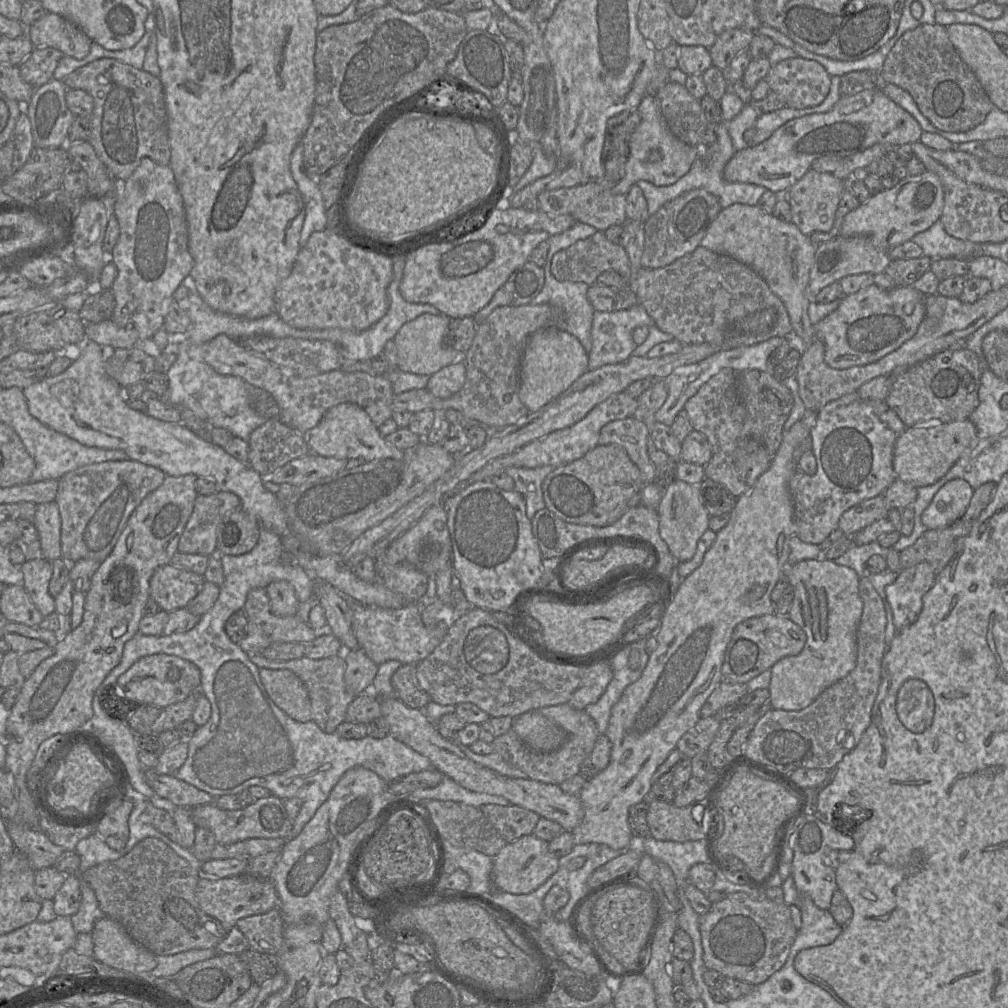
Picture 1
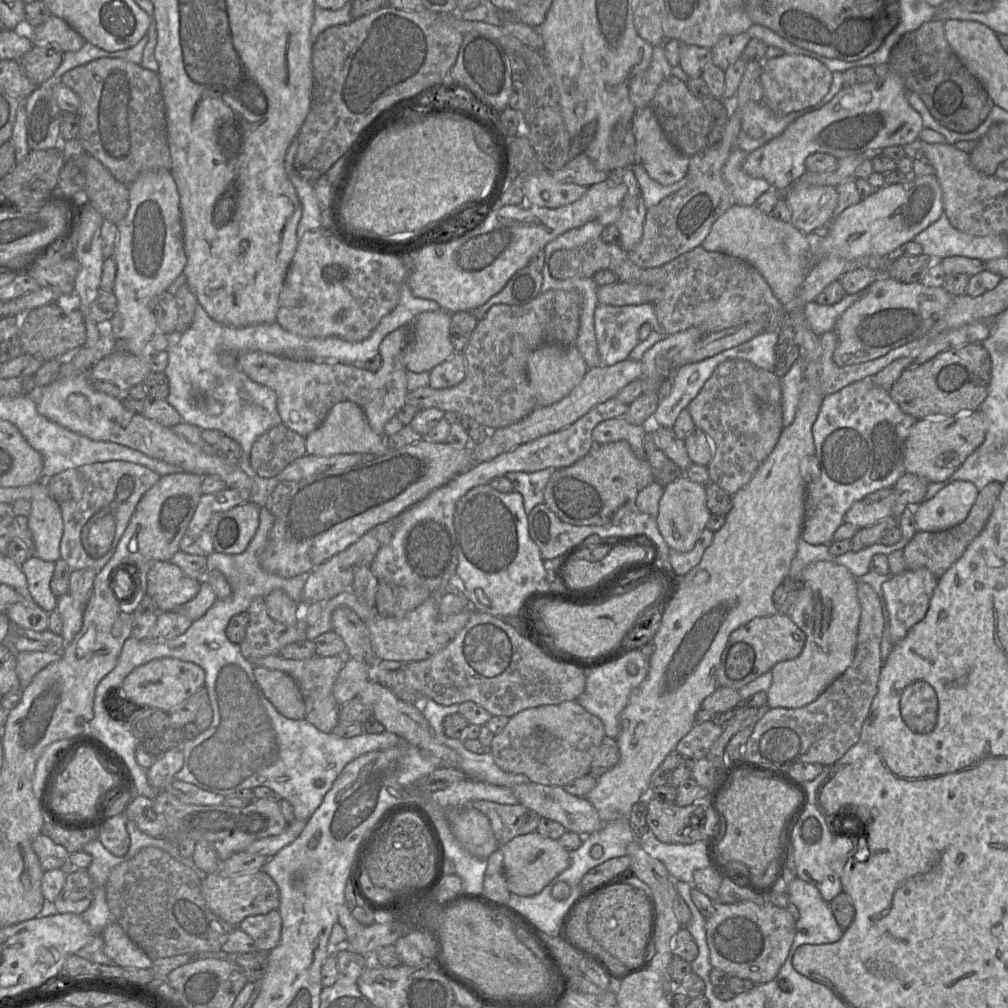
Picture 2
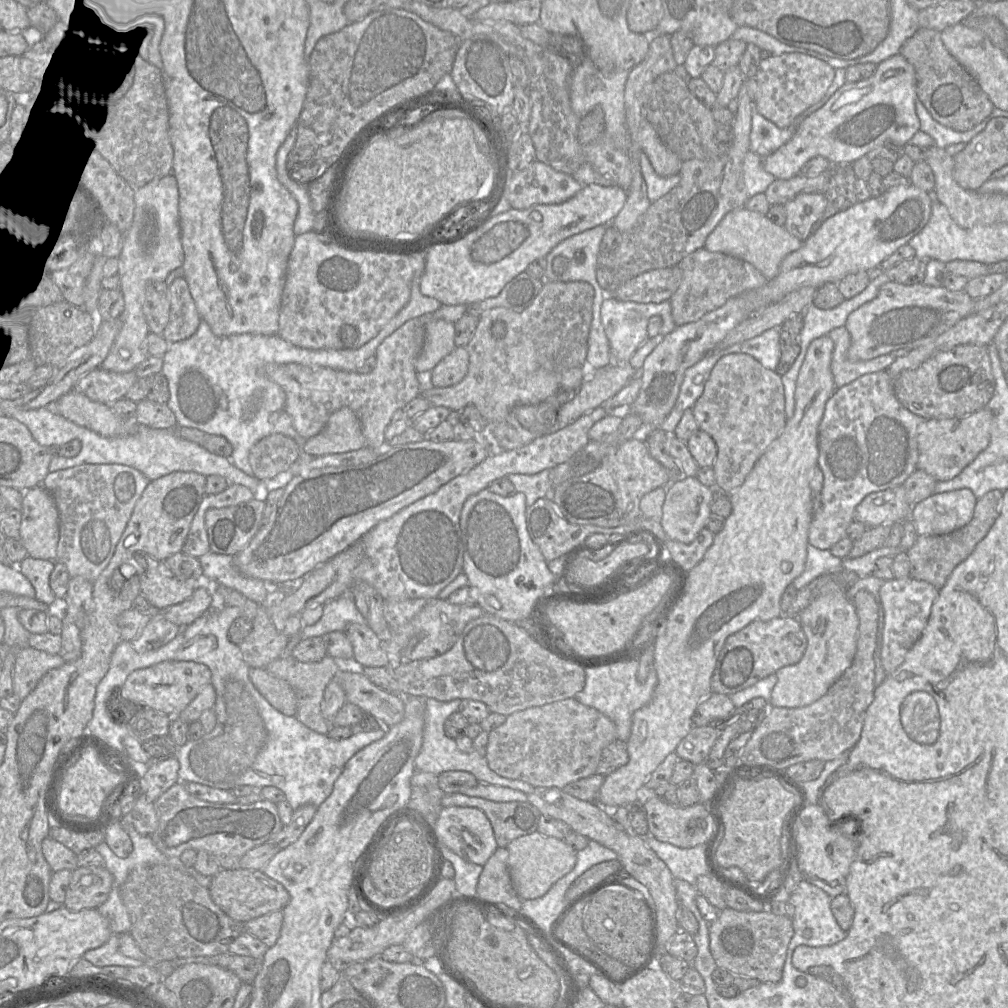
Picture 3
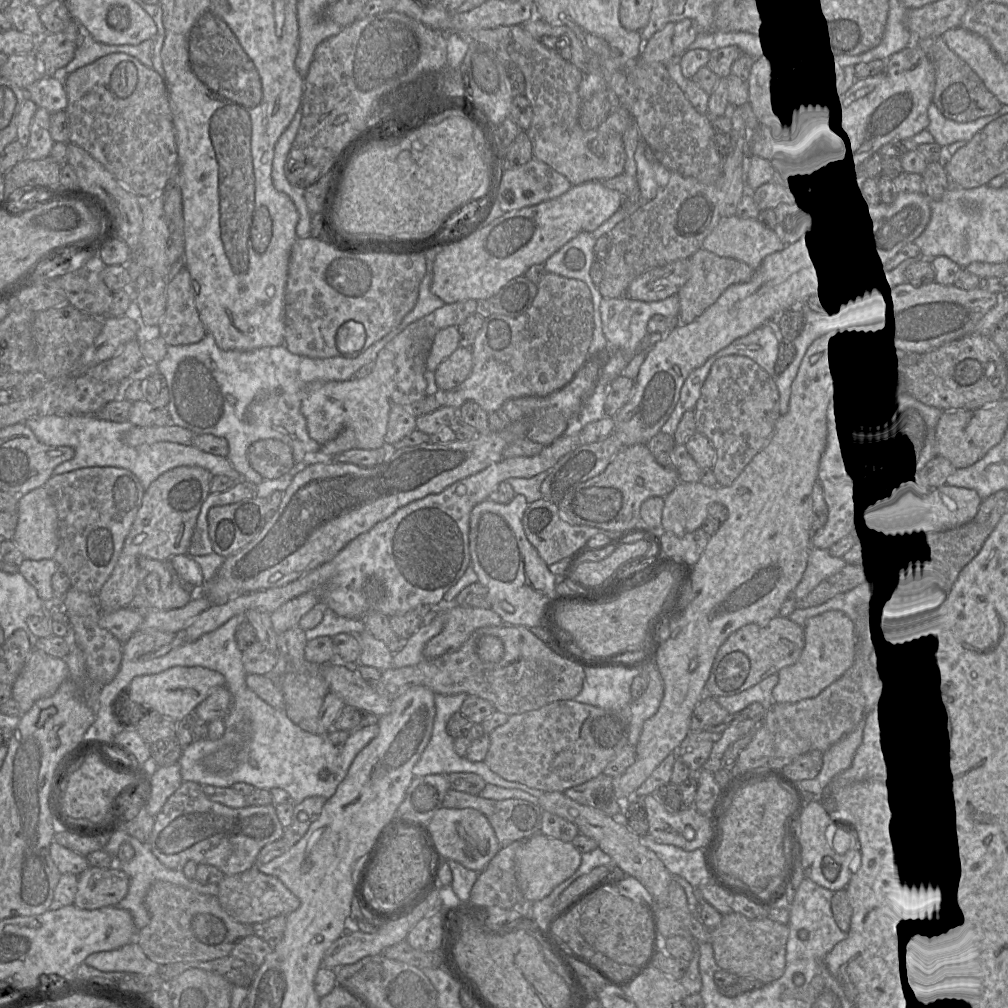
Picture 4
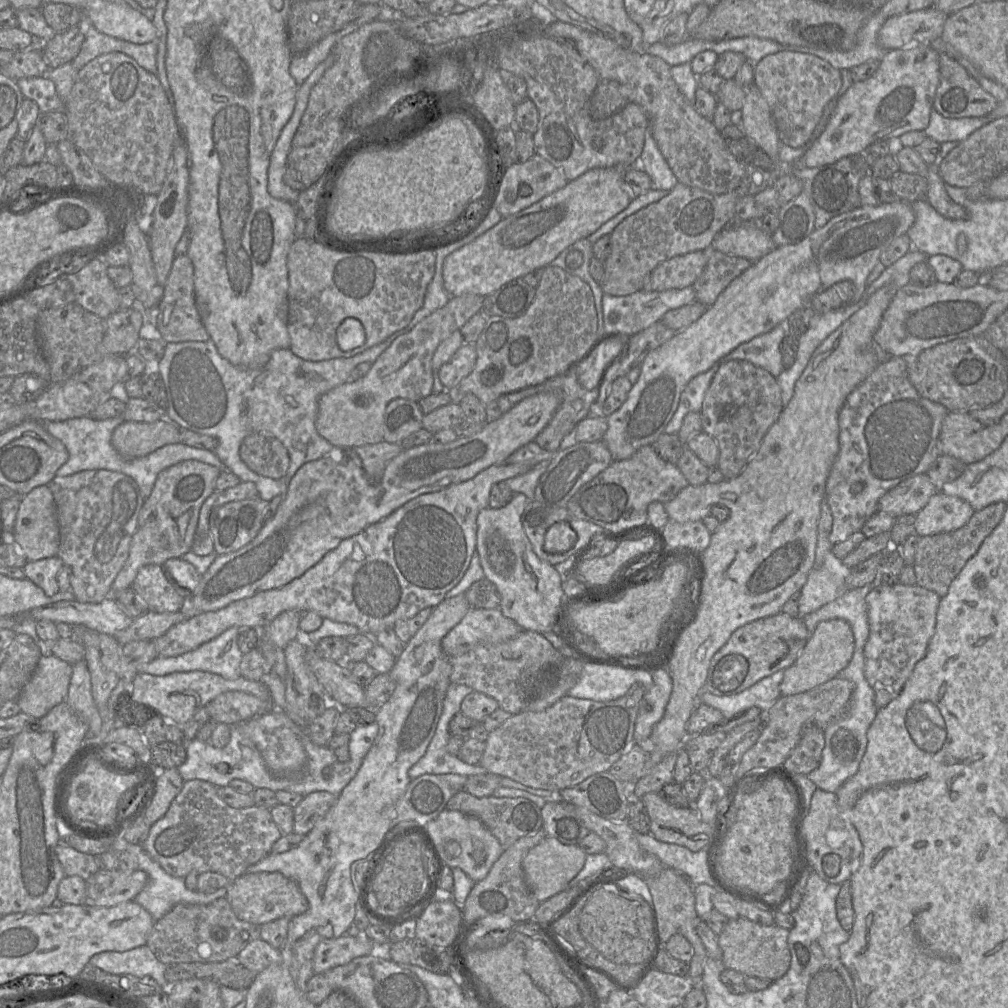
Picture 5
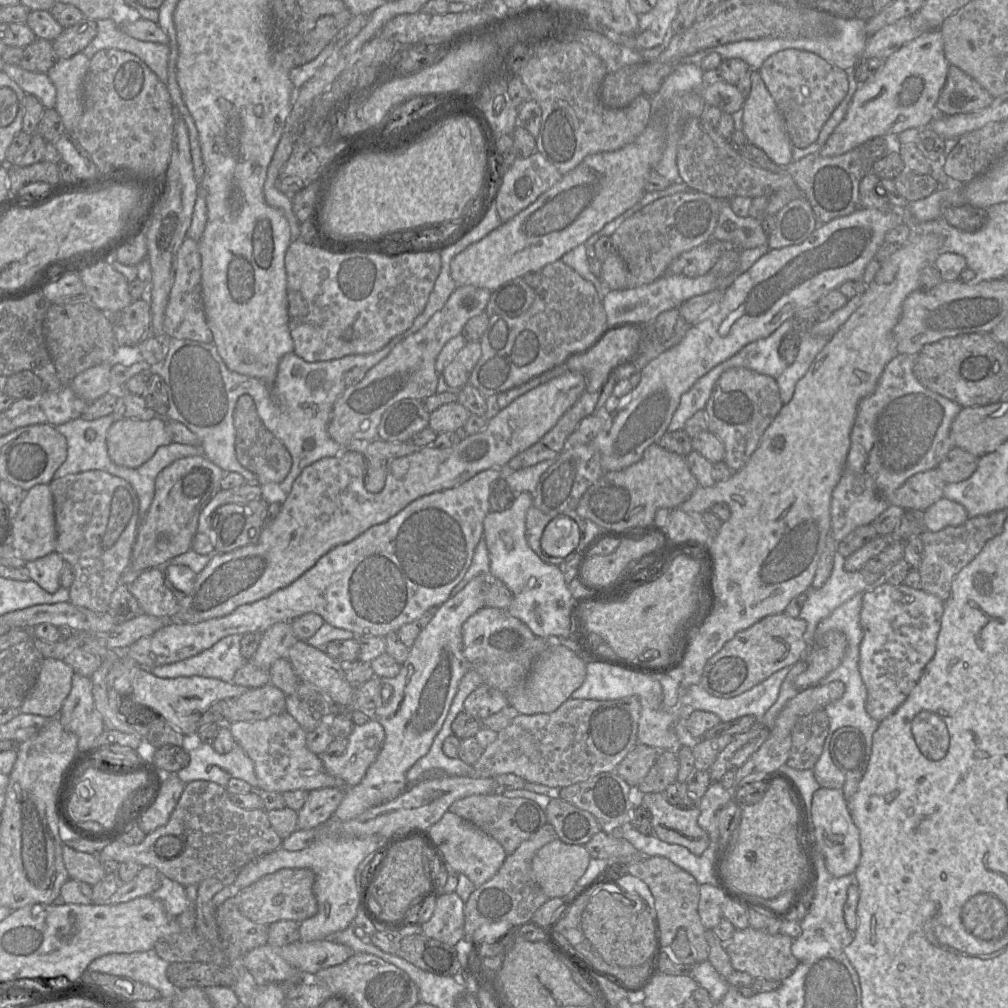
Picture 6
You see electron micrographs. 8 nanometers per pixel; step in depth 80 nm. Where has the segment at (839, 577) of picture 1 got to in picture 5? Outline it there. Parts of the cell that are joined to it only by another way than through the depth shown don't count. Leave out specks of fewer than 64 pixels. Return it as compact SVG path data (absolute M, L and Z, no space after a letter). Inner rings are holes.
M835 618L821 621L810 634L797 660L784 670L780 693L782 696L796 695L836 678L850 663L855 649L855 639L849 623Z

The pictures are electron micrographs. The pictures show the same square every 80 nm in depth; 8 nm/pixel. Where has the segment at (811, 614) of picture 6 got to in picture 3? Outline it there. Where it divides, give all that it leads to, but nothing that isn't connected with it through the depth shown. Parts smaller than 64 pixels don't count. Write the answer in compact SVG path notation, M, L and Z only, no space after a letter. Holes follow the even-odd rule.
M810 544L807 546L807 559L802 574L792 583L800 590L820 576L842 571L842 558L834 556L830 550L818 549Z

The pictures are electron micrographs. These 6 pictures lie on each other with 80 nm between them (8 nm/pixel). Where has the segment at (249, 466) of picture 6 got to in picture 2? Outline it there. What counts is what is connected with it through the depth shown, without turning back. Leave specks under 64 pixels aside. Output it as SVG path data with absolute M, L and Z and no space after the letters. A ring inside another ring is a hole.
M280 424L254 441L250 465L258 476L273 478L305 454L305 437Z

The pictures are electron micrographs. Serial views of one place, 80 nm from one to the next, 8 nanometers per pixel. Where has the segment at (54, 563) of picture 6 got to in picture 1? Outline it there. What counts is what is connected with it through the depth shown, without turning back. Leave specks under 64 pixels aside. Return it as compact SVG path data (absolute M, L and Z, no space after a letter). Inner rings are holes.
M35 559L24 562L20 569L23 573L24 589L36 608L47 618L56 611L55 598L49 594L52 563L45 559Z

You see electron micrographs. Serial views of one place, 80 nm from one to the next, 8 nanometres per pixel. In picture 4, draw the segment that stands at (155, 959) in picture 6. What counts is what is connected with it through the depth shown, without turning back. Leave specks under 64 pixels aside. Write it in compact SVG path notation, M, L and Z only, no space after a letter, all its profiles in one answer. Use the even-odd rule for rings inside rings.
M136 941L115 950L92 953L84 962L102 972L134 972L143 975L157 975L159 967L145 955Z

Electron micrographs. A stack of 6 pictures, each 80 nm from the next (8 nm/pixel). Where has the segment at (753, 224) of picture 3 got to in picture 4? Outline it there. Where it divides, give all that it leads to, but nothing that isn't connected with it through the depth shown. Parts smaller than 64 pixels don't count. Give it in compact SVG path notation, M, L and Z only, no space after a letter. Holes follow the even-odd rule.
M730 216L714 228L705 238L702 248L723 257L731 257L749 264L757 269L766 256L780 251L790 243L782 240L777 232L765 226L758 218Z

